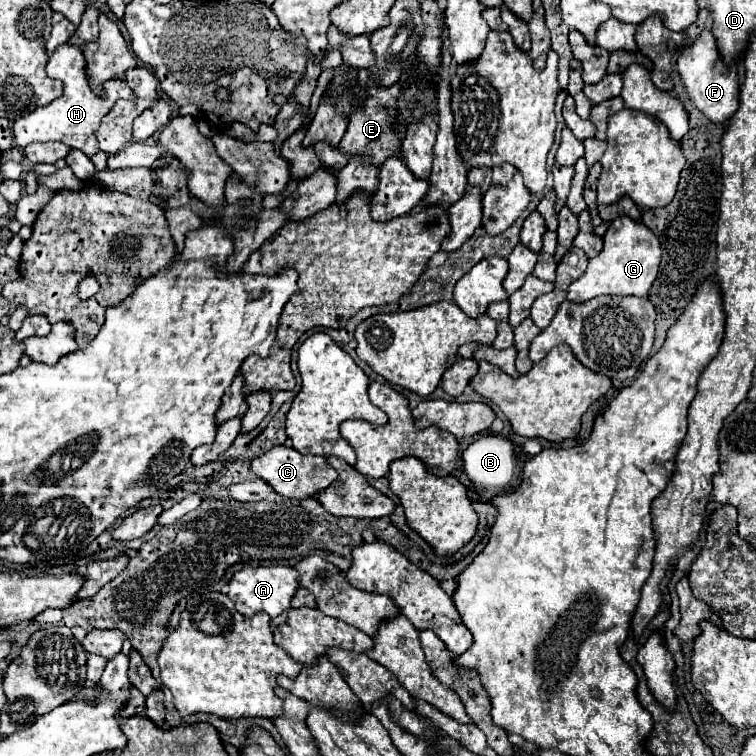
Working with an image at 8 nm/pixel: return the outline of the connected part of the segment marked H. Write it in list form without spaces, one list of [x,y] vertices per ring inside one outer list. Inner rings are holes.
[[[64,43],[62,47],[58,47],[58,51],[54,51],[54,55],[50,55],[46,73],[54,79],[62,79],[64,95],[54,99],[50,105],[38,107],[36,111],[28,113],[26,117],[20,117],[14,121],[12,131],[14,131],[16,145],[20,149],[24,149],[26,145],[30,145],[34,141],[62,141],[74,149],[80,149],[88,157],[92,157],[98,151],[98,141],[94,139],[94,135],[96,135],[96,129],[100,127],[102,117],[110,111],[110,107],[120,97],[134,99],[134,91],[130,91],[130,87],[124,79],[108,79],[104,83],[104,93],[96,95],[88,83],[86,59],[82,55],[82,49],[76,45],[70,45],[70,43]]]

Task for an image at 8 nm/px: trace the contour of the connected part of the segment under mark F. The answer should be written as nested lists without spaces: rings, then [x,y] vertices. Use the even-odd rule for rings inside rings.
[[[702,33],[698,37],[696,43],[692,43],[690,47],[686,47],[682,51],[682,55],[678,57],[678,73],[682,77],[684,83],[684,91],[688,93],[690,101],[702,111],[702,115],[716,123],[722,125],[726,123],[738,109],[738,71],[736,67],[726,67],[718,55],[716,49],[716,39],[712,37],[712,33]]]

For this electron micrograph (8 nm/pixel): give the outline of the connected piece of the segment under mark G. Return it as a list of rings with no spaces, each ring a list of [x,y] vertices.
[[[618,215],[604,235],[604,249],[588,261],[586,273],[570,283],[568,299],[574,303],[584,303],[598,295],[648,297],[648,291],[658,275],[660,259],[662,247],[658,237],[640,221],[634,221],[628,215]]]

